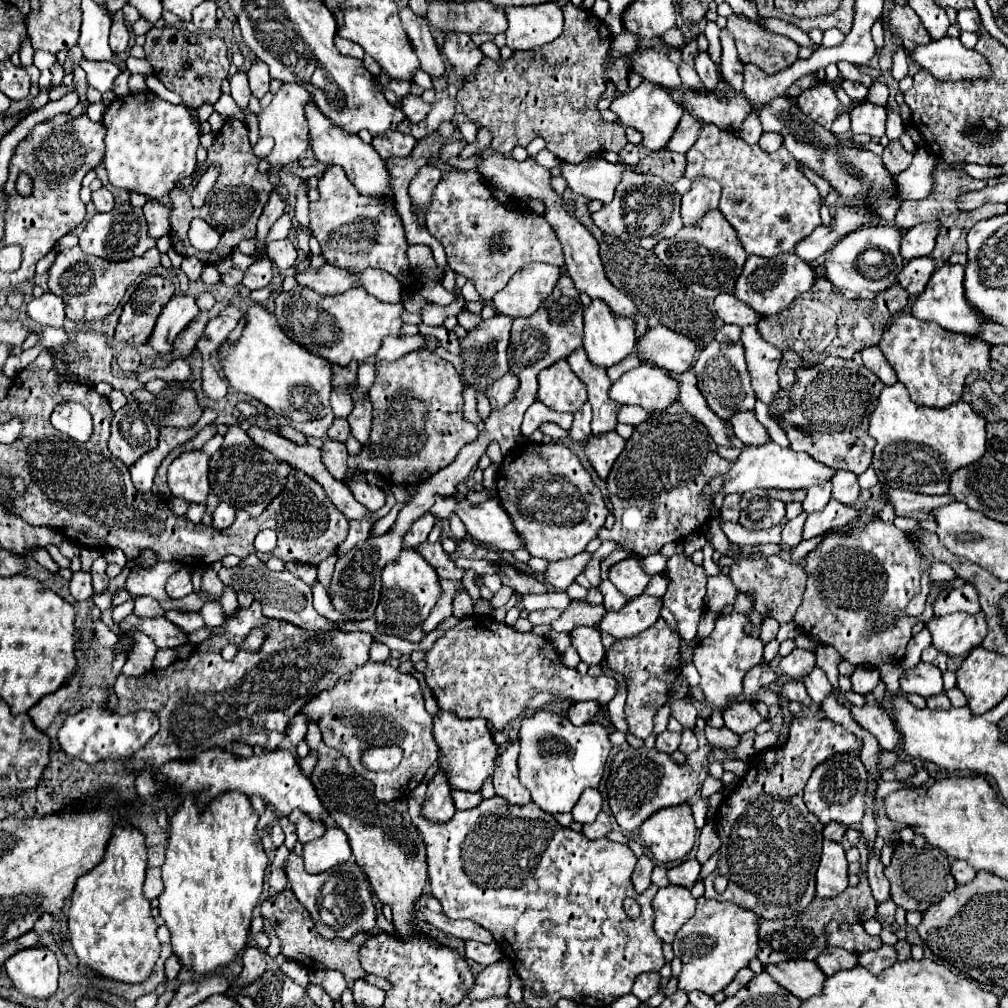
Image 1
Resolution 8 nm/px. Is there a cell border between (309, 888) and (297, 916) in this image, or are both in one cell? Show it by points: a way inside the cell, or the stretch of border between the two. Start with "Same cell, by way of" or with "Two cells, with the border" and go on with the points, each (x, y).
Two cells, with the border (287, 888), (294, 892), (296, 899), (308, 910), (316, 931), (322, 937), (331, 940), (335, 938), (348, 940), (355, 937), (359, 932), (371, 933)

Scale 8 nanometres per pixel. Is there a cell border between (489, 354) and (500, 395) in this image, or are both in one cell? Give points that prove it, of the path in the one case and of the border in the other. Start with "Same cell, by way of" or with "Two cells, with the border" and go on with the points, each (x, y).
Two cells, with the border (485, 393), (488, 390), (488, 387), (494, 381), (497, 381), (498, 379), (500, 379), (500, 377), (503, 377), (505, 374), (508, 374), (509, 372)

